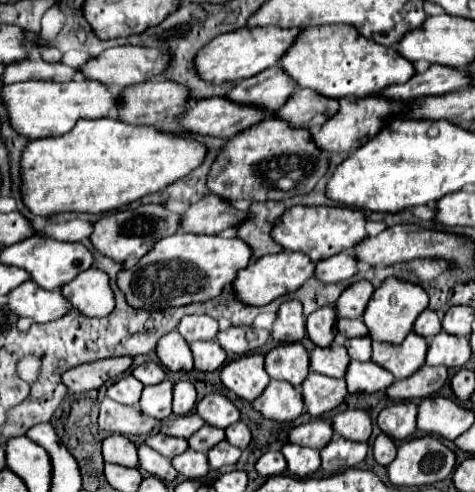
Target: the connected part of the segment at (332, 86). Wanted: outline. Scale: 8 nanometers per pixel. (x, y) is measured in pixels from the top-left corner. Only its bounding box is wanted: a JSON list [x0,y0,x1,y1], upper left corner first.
[280,25,416,97]

